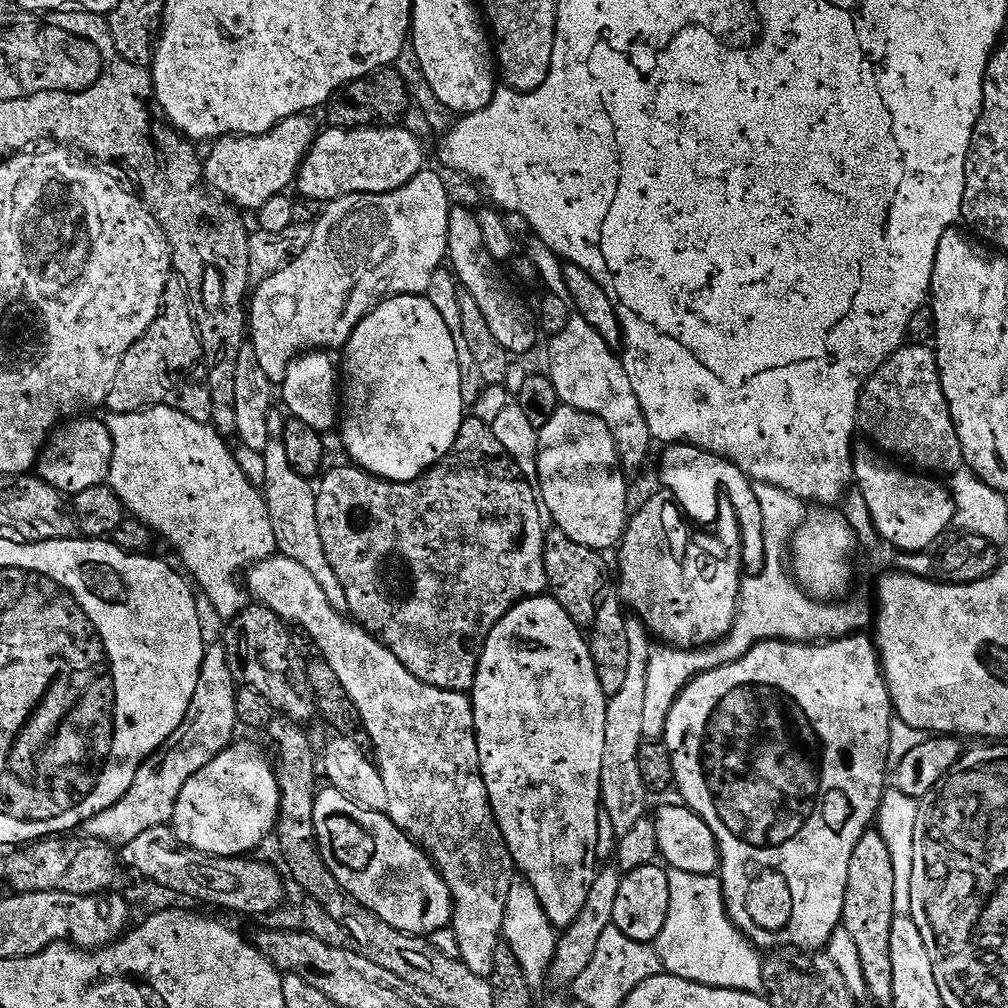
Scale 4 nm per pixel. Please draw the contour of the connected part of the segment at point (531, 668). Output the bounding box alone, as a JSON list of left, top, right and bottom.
[470,594,610,930]

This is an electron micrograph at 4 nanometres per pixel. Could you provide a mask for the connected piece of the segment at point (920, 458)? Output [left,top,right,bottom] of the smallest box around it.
[859,346,962,474]

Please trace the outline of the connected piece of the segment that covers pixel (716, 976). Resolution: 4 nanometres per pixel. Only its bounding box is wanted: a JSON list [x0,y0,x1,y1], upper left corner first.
[654,868,764,996]

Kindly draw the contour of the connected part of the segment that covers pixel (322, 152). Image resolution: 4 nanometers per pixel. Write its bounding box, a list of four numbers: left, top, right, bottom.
[298,126,421,201]

